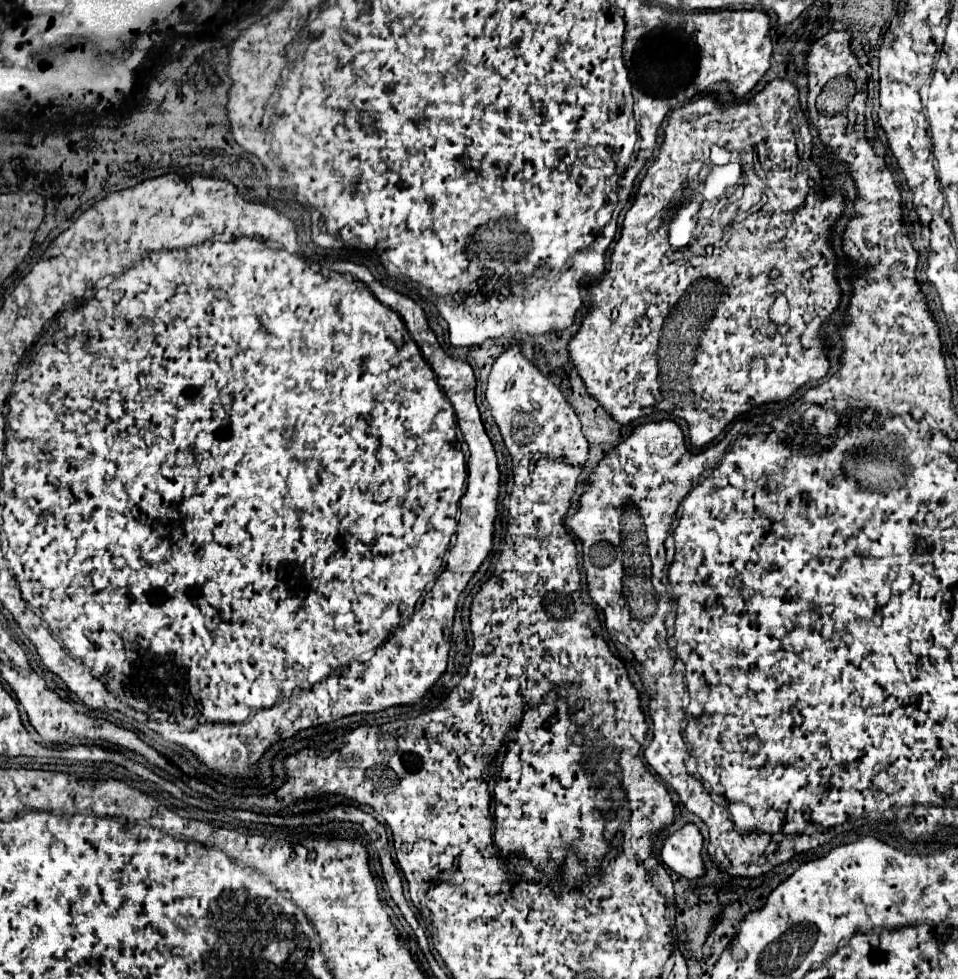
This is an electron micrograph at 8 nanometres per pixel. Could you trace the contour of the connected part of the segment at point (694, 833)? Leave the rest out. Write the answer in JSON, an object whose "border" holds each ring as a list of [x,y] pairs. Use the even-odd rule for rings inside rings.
{"border":[[[694,824],[682,826],[670,838],[666,838],[662,848],[664,864],[676,874],[696,880],[704,876],[704,860],[702,860],[702,834]]]}

